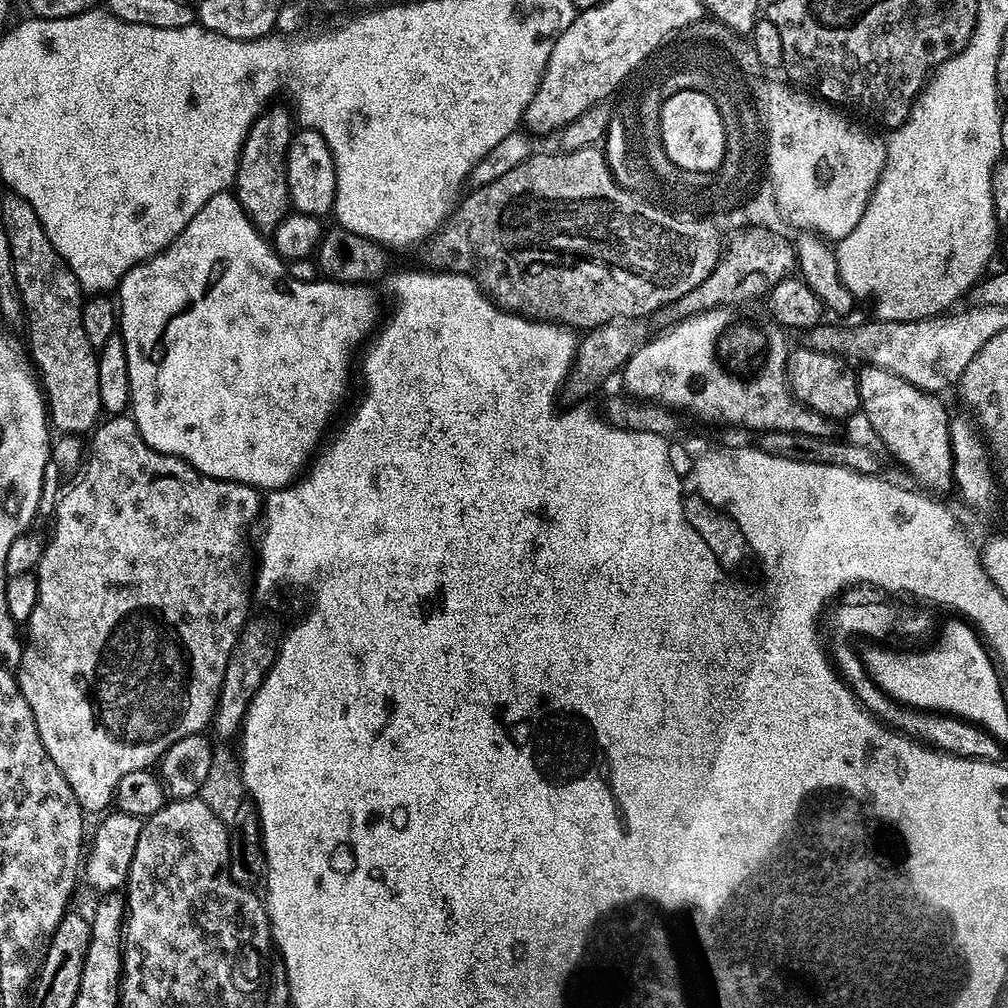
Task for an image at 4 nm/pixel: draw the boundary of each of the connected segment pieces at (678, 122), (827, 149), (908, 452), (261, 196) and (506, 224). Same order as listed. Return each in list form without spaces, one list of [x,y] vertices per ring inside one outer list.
[[[684,93],[664,103],[661,110],[661,142],[672,162],[684,171],[712,174],[724,162],[726,138],[718,108],[710,98]]]
[[[772,82],[768,85],[768,118],[773,134],[772,171],[779,185],[780,209],[786,213],[784,220],[788,224],[792,223],[800,232],[811,232],[829,242],[847,240],[863,219],[880,181],[888,161],[888,145],[874,133],[867,132],[862,125],[855,124],[851,120],[853,117],[839,107],[817,98],[811,91],[801,90],[788,82],[783,83]]]
[[[864,366],[859,369],[860,406],[862,416],[872,423],[884,448],[917,480],[928,494],[952,492],[954,488],[952,443],[948,433],[950,412],[944,409],[939,395],[910,386],[906,378],[881,368]]]
[[[271,108],[262,111],[248,127],[248,133],[244,135],[244,141],[236,157],[234,181],[237,202],[250,218],[252,225],[265,234],[272,234],[278,223],[290,212],[286,158],[288,143],[294,135],[294,120],[289,109]]]
[[[599,147],[583,148],[582,150],[574,150],[573,152],[560,152],[555,154],[556,156],[539,156],[539,154],[533,154],[528,157],[527,160],[523,160],[518,166],[514,166],[514,170],[510,170],[506,174],[502,174],[502,178],[498,178],[498,182],[490,182],[490,186],[482,186],[481,188],[469,191],[469,196],[465,195],[463,199],[457,203],[456,207],[452,209],[451,216],[440,225],[437,232],[433,232],[430,239],[427,241],[426,249],[432,255],[433,265],[439,266],[441,269],[450,272],[459,272],[462,276],[471,276],[475,280],[476,285],[484,291],[484,295],[492,300],[499,308],[503,308],[505,312],[514,312],[518,316],[527,316],[529,318],[535,318],[537,320],[546,320],[554,324],[562,324],[573,330],[591,330],[593,328],[600,328],[603,324],[610,324],[613,322],[636,322],[641,318],[640,316],[648,316],[651,312],[656,312],[659,308],[672,306],[677,302],[683,301],[688,297],[690,292],[695,287],[699,287],[706,282],[709,275],[716,271],[720,264],[720,234],[715,223],[707,224],[704,220],[694,220],[694,218],[684,219],[677,225],[666,224],[664,221],[658,219],[656,216],[652,216],[649,209],[641,208],[639,204],[633,203],[633,200],[628,199],[628,196],[621,195],[620,191],[613,189],[613,185],[616,180],[612,174],[612,169],[609,168],[605,153],[601,151]]]

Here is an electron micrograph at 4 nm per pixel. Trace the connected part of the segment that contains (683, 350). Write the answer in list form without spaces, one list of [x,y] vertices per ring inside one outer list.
[[[721,306],[681,319],[669,332],[649,339],[636,349],[622,369],[625,393],[645,402],[674,408],[689,417],[697,416],[708,424],[753,428],[759,434],[793,432],[803,436],[823,437],[826,417],[797,400],[788,382],[790,363],[789,337],[771,315],[751,312],[748,306]]]

